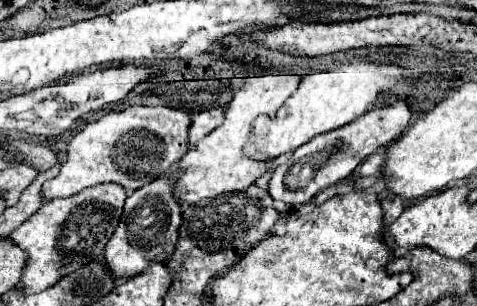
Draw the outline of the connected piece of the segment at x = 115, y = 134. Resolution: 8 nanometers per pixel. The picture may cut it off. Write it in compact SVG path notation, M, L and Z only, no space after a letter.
M135 105L125 111L111 111L73 137L59 175L43 183L43 197L71 197L85 187L109 181L135 191L163 171L169 171L185 155L189 127L191 113L187 109Z

